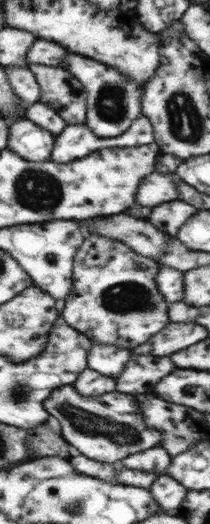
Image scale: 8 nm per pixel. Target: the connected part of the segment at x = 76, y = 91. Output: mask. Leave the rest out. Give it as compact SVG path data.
M32 63L28 67L40 86L41 103L54 108L67 125L86 123L87 93L80 80L62 66Z

